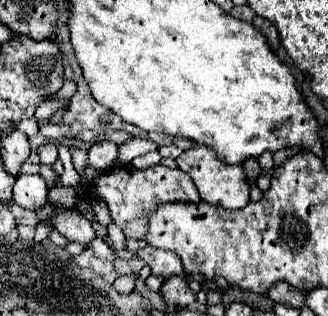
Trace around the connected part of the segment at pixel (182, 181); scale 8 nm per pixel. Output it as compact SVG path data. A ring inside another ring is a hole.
M117 165L111 167L107 173L103 173L97 183L91 183L87 187L89 197L99 197L101 201L107 203L109 211L111 211L111 219L113 223L125 233L125 237L129 239L143 239L145 237L145 229L147 229L147 217L149 213L163 203L171 203L171 201L183 201L183 203L199 203L199 191L193 185L191 177L185 175L181 169L171 169L165 165L153 165L145 171L135 169L133 165Z

